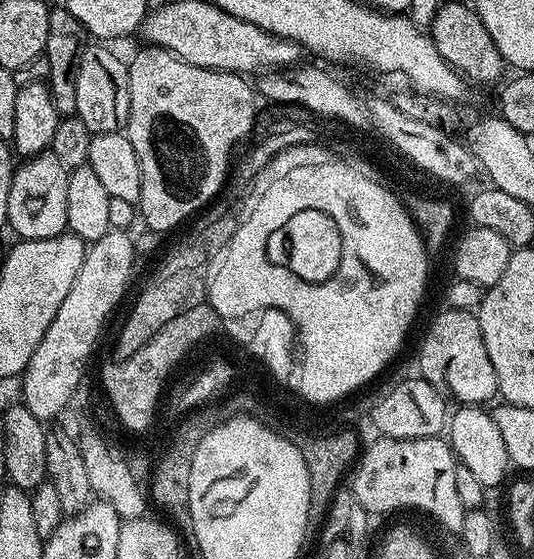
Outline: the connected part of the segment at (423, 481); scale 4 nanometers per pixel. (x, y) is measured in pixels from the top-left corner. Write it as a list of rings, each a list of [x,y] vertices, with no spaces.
[[[441,436],[419,440],[378,437],[376,441],[366,450],[364,447],[351,474],[351,479],[353,478],[351,489],[359,500],[359,504],[363,504],[363,508],[373,516],[389,514],[392,510],[426,510],[439,525],[446,526],[454,532],[460,532],[467,511],[465,505],[459,500],[459,492],[455,488],[455,468],[459,463],[448,441]]]

